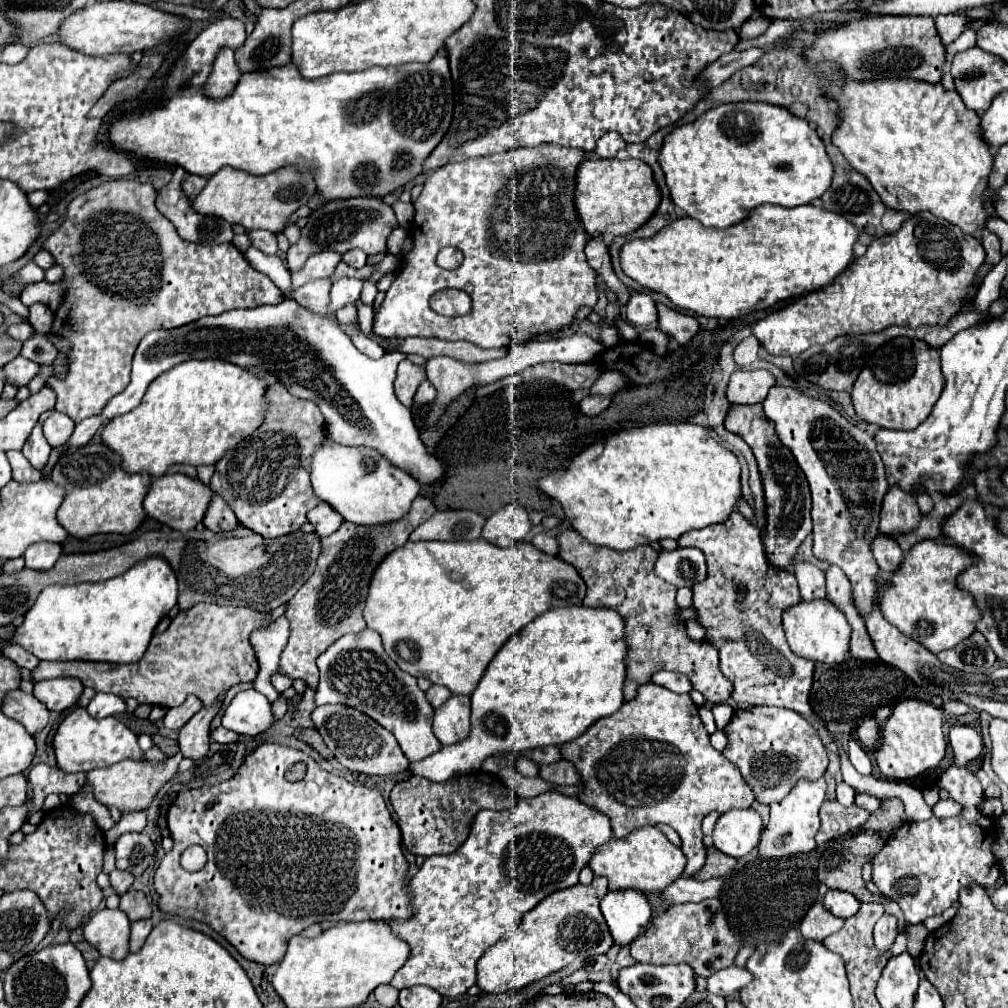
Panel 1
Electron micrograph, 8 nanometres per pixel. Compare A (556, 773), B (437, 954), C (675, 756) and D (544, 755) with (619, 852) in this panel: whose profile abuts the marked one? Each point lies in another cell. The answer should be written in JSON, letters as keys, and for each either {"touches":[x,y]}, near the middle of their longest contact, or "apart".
{"A":"apart","B":{"touches":[597,848]},"C":{"touches":[633,829]},"D":"apart"}

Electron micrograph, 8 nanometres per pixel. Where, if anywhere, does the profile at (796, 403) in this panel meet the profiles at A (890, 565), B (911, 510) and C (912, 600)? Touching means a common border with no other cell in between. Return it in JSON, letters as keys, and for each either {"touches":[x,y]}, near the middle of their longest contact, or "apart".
{"A":{"touches":[873,554]},"B":{"touches":[880,508]},"C":{"touches":[874,596]}}

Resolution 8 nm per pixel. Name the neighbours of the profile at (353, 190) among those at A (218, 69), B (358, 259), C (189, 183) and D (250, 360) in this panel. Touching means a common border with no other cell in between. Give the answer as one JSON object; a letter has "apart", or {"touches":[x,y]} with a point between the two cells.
{"A":{"touches":[209,74]},"B":"apart","C":{"touches":[197,175]},"D":"apart"}

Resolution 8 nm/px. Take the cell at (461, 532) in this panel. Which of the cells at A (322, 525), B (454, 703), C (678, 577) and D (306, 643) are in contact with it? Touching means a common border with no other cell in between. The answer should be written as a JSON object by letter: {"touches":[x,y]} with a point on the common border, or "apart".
{"A":"apart","B":"apart","C":"apart","D":{"touches":[421,523]}}

